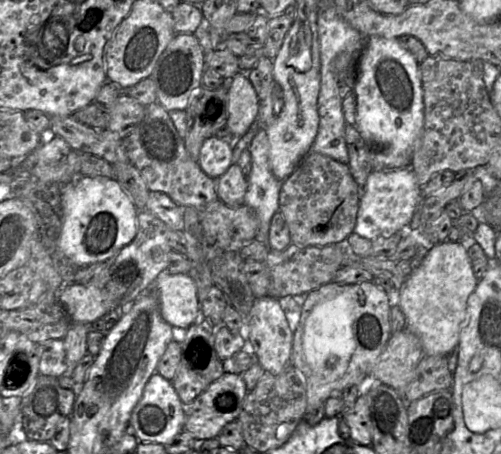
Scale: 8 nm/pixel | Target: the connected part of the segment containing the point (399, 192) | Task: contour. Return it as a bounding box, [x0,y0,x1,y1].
[358,167,424,236]

